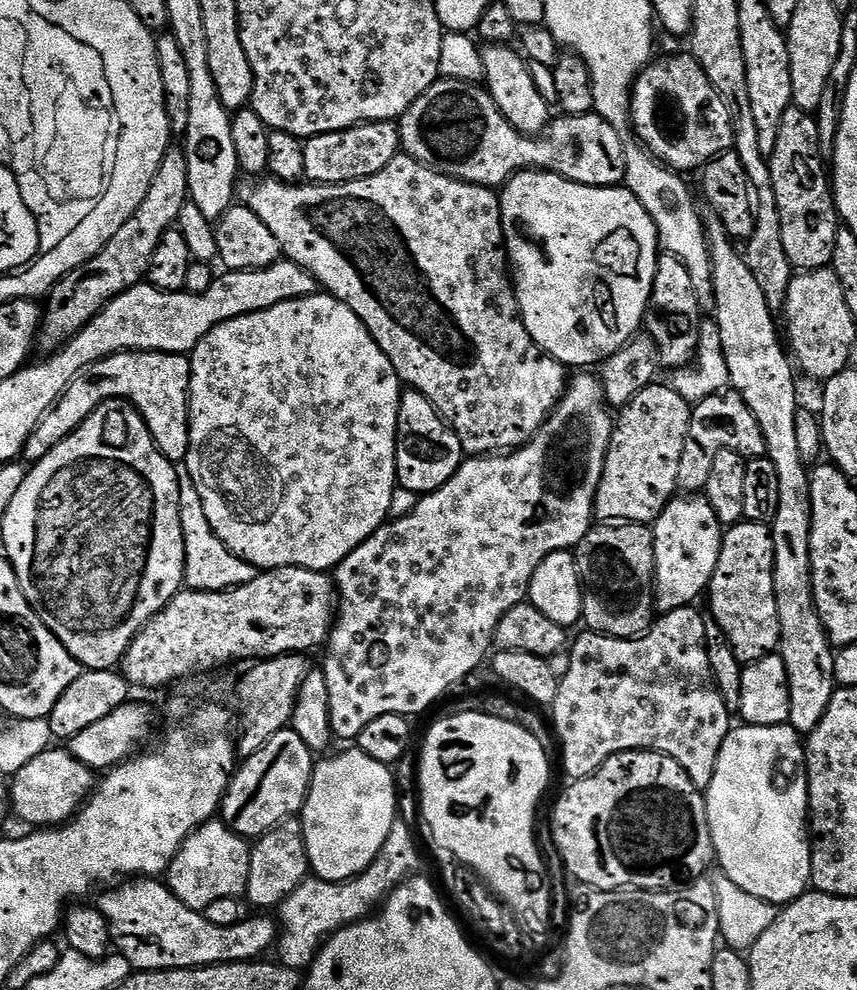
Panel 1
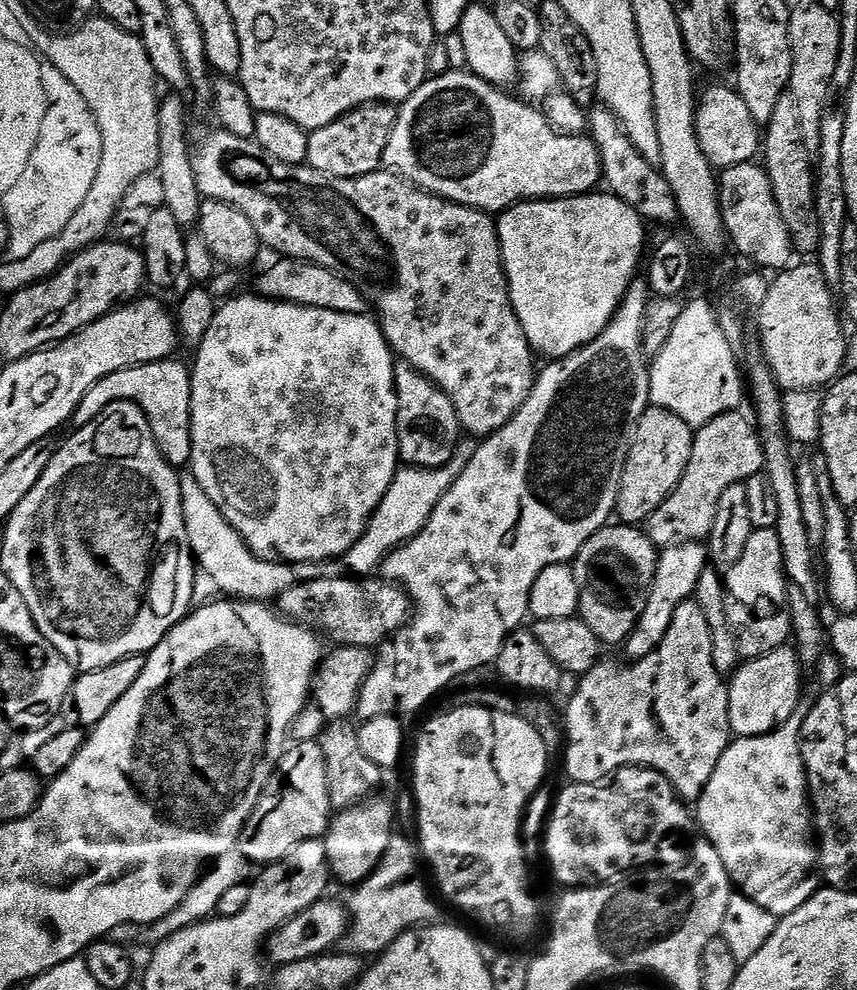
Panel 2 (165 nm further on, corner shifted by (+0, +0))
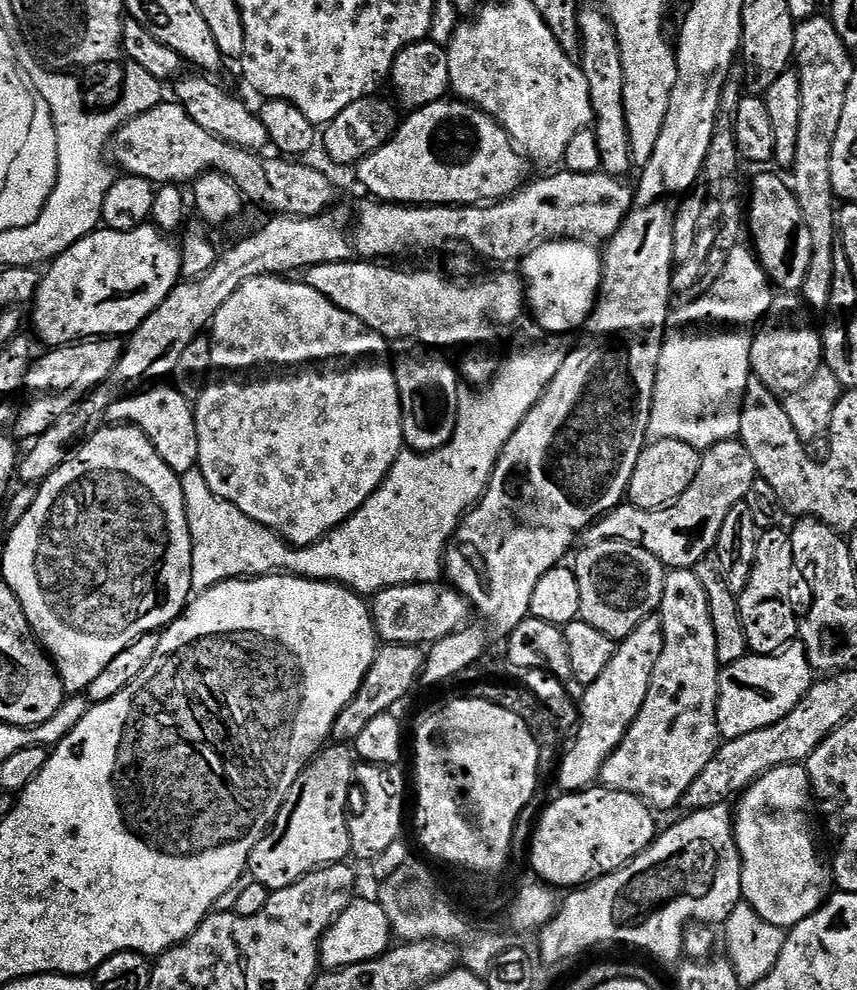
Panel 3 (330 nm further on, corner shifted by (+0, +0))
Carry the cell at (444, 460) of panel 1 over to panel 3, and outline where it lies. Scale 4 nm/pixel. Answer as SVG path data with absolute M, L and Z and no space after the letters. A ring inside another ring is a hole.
M398 340L390 348L392 373L400 399L404 442L414 452L433 452L446 446L452 441L456 429L462 380L457 365L455 368L444 356L447 355L443 351L420 344L417 340Z

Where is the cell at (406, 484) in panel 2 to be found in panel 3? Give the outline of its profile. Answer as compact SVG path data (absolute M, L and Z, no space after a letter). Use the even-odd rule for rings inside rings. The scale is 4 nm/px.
M564 334L539 335L518 345L505 358L504 364L502 360L492 383L483 390L461 391L460 405L456 411L456 429L450 443L433 452L401 451L379 490L349 520L342 521L317 544L307 544L305 548L289 544L274 530L242 514L238 506L218 498L218 494L214 494L214 490L206 486L206 478L202 478L199 467L183 473L180 476L180 485L192 539L193 593L206 592L228 580L284 573L302 576L306 580L326 580L333 584L343 584L345 588L351 588L365 598L371 598L390 586L437 583L445 571L444 553L448 550L448 541L464 519L464 513L482 498L492 471L496 469L498 458L506 442L510 442L510 434L518 430L522 418L526 418L528 411L542 398L554 374L558 374L558 370L562 370L562 362L566 362L570 351L569 337Z

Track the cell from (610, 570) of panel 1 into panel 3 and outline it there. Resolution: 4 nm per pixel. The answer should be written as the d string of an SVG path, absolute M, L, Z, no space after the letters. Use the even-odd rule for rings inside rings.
M607 540L606 542L589 544L581 549L580 553L578 553L579 551L575 553L577 556L576 564L574 563L574 571L578 578L578 598L580 599L579 619L590 622L590 626L602 630L602 634L606 634L611 640L622 641L647 616L653 615L659 609L666 575L664 563L658 558L654 558L654 554L650 554L650 550L646 550L643 546L634 546L630 542L622 542L621 540Z

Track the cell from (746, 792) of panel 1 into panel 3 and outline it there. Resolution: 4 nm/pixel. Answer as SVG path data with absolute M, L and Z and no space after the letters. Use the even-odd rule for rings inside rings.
M783 764L770 770L742 793L738 803L740 805L734 808L734 827L742 866L740 890L743 899L762 918L766 918L766 922L791 930L798 922L818 911L830 895L830 868L826 860L820 857L820 848L812 833L814 797L807 767L804 764Z

